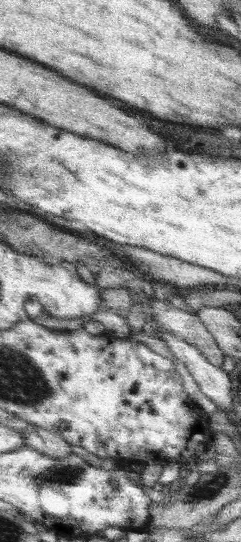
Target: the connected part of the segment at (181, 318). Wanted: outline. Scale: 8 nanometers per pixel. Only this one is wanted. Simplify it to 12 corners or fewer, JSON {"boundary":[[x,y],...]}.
{"boundary":[[154,299],[153,322],[199,349],[222,368],[218,348],[196,314]]}

